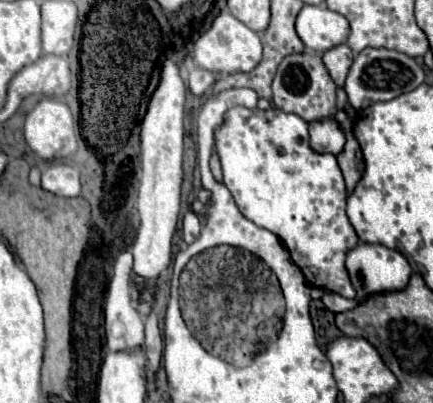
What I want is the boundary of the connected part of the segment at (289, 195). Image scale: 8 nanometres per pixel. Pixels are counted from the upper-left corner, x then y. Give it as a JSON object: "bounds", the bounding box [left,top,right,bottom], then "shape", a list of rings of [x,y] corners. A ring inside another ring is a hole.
{"bounds":[215,107,359,299],"shape":[[[233,107],[227,111],[225,123],[217,129],[215,141],[215,149],[223,169],[223,183],[231,191],[243,217],[253,221],[257,227],[275,233],[285,243],[293,263],[303,271],[305,279],[311,285],[347,299],[355,299],[353,285],[345,275],[345,251],[349,251],[353,243],[359,243],[359,239],[345,213],[345,181],[335,155],[313,151],[309,143],[309,121],[277,109],[259,111]]]}

